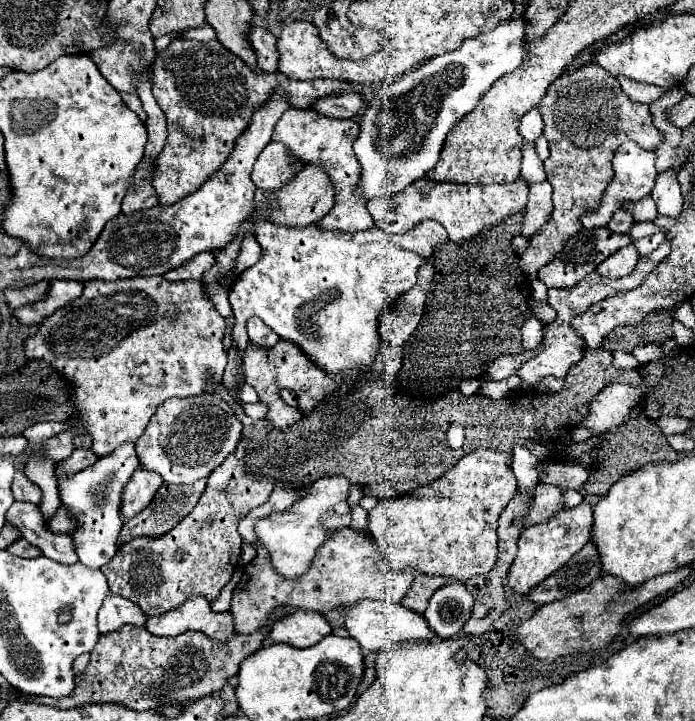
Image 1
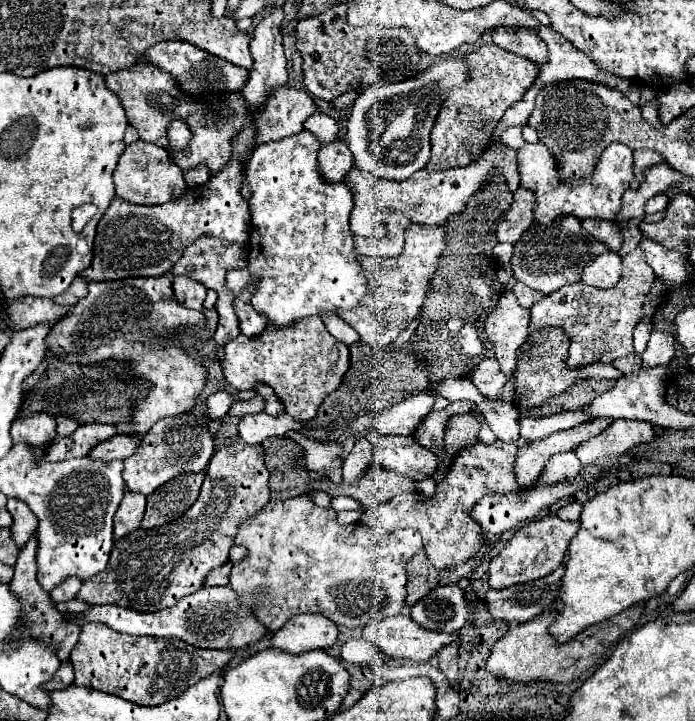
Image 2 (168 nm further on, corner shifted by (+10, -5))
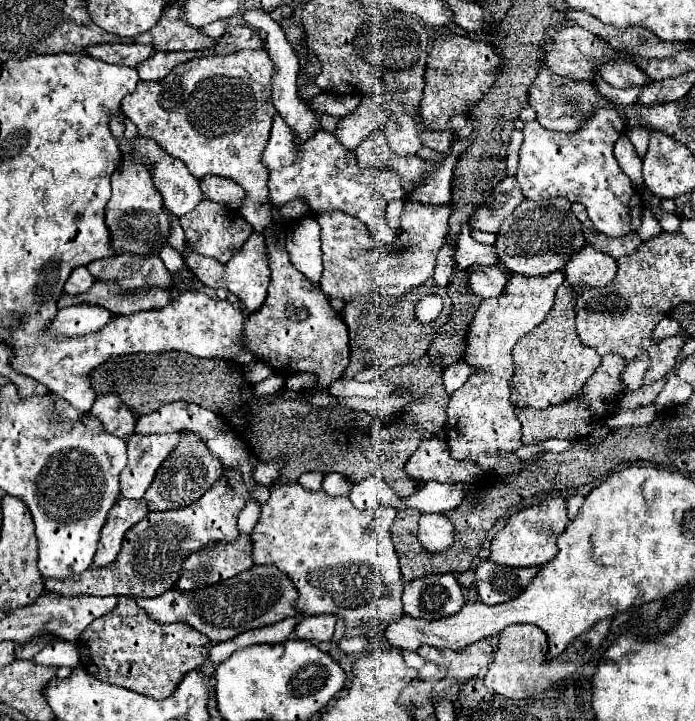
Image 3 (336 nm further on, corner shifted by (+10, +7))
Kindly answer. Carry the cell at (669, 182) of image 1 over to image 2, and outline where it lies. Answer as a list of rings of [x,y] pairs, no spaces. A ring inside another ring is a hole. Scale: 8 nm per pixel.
[[[654,196],[654,198],[650,198],[650,200],[646,202],[644,212],[646,212],[646,214],[654,214],[654,212],[658,212],[658,210],[664,210],[666,204],[668,204],[668,196]]]

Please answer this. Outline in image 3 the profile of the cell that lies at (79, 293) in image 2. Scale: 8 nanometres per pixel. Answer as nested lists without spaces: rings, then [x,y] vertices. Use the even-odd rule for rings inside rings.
[[[78,266],[72,270],[70,278],[64,284],[64,292],[66,294],[82,294],[86,292],[90,286],[94,284],[94,276],[90,276],[90,272],[86,270],[86,266]]]

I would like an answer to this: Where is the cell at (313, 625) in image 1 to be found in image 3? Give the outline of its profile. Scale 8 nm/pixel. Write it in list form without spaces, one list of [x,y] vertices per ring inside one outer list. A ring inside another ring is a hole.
[[[334,614],[308,616],[308,618],[302,618],[302,620],[294,626],[294,634],[296,634],[298,638],[302,638],[302,640],[326,642],[326,640],[332,638],[334,624],[336,624],[336,616],[334,616]]]

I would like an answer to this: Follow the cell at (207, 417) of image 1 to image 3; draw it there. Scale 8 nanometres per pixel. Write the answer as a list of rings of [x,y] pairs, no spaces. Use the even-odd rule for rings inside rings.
[[[186,432],[132,436],[128,442],[128,464],[120,474],[124,498],[142,498],[158,466],[174,452]]]

